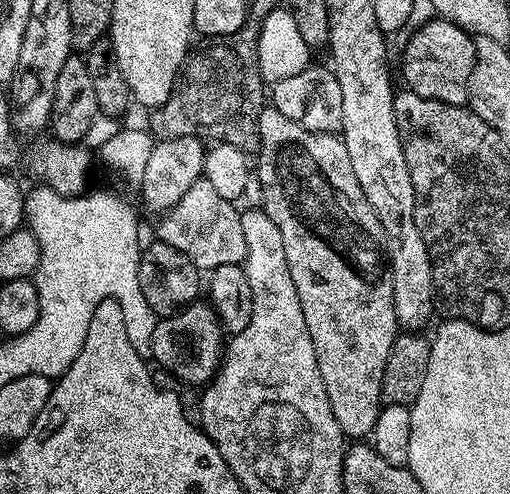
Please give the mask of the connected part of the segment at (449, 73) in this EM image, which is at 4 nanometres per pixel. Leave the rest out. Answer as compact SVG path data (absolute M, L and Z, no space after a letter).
M431 17L411 35L403 51L403 79L406 90L421 97L440 99L449 105L464 106L471 94L475 64L475 40L470 31L442 17Z

